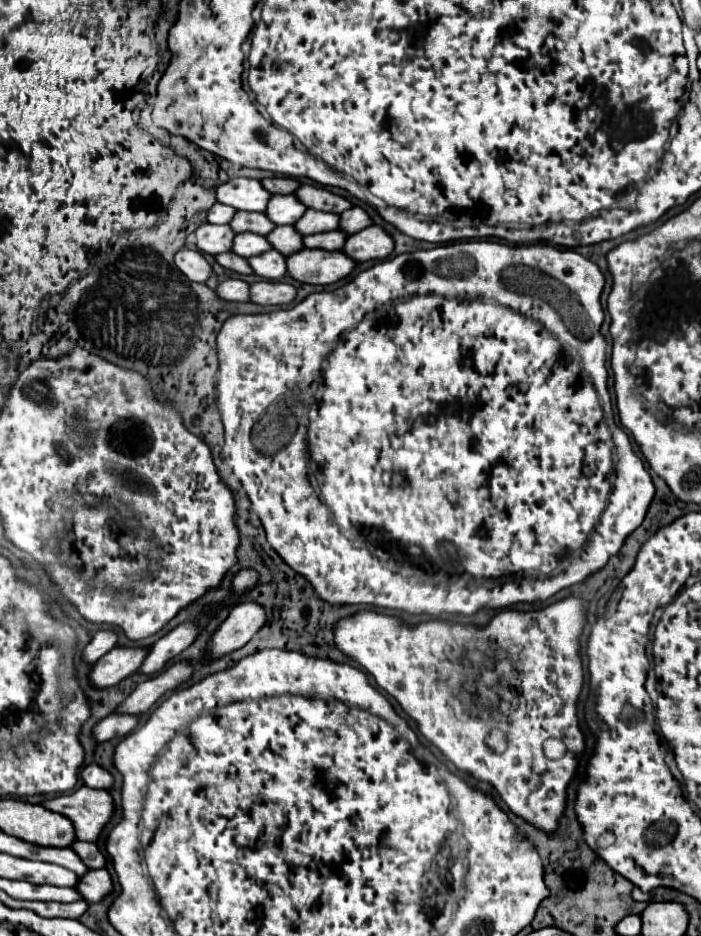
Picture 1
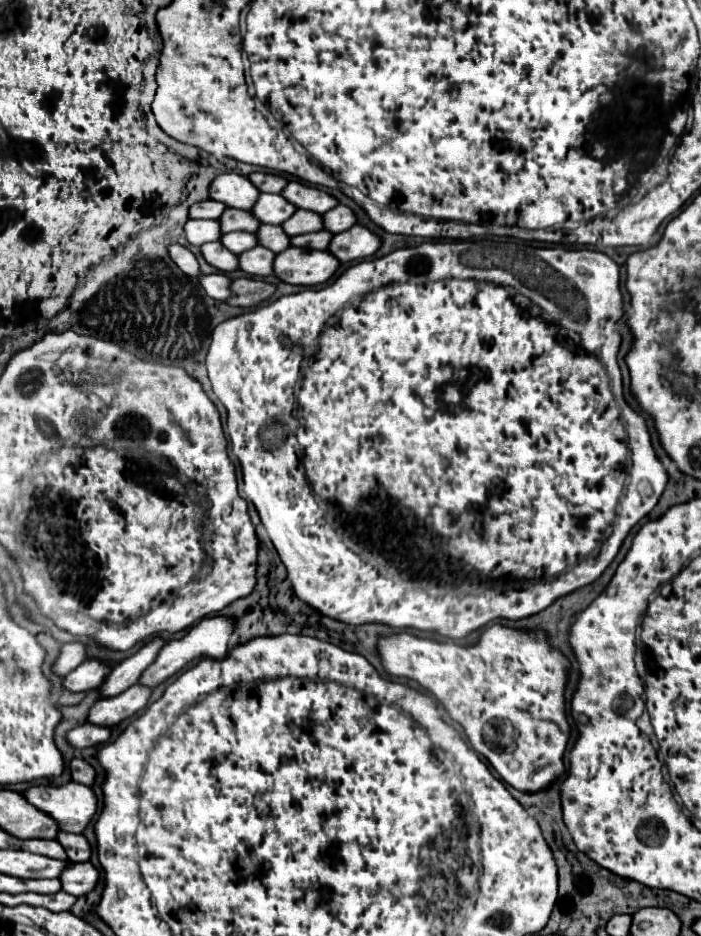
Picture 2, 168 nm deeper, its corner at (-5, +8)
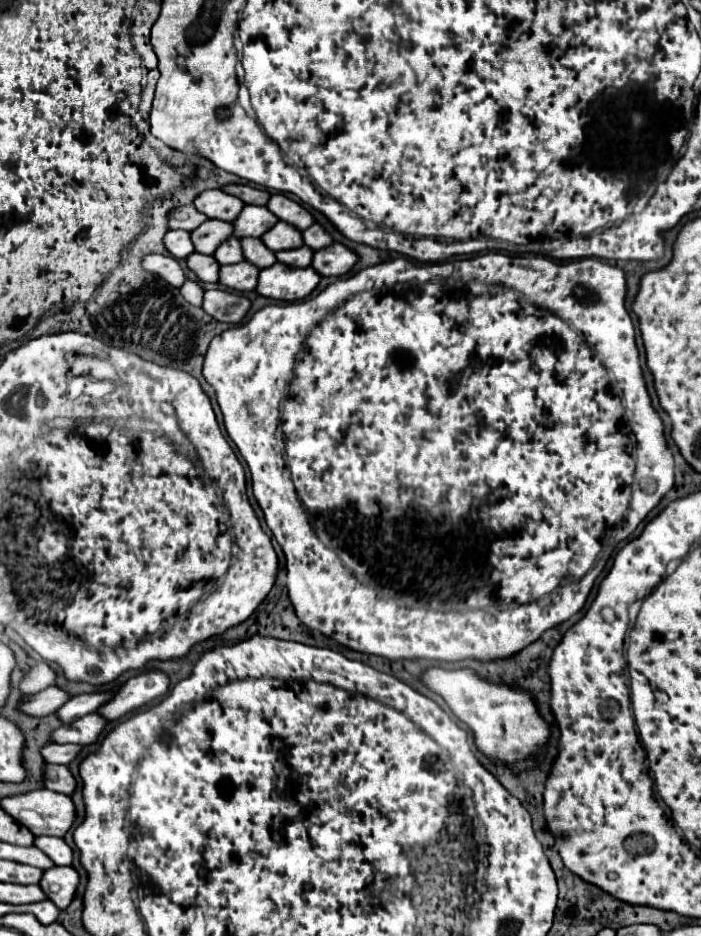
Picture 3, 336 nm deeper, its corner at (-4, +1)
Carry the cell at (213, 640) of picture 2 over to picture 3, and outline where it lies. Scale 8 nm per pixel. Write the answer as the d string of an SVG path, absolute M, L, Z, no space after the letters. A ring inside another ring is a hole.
M148 671L148 673L140 673L136 677L130 677L116 693L110 701L106 701L104 705L100 705L100 709L96 711L100 717L104 717L106 721L114 721L120 719L128 713L134 713L136 709L140 709L142 705L146 705L148 701L168 693L168 675L164 675L162 671Z

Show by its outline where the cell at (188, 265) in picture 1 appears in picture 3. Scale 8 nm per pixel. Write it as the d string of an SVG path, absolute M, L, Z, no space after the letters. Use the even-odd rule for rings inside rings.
M146 255L142 259L142 269L158 275L170 287L180 287L186 281L180 263L174 261L174 257L170 257L170 255Z

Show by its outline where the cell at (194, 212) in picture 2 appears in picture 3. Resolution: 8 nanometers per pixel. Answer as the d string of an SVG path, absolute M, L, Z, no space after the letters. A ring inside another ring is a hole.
M194 205L190 207L176 207L168 213L168 229L184 229L184 231L192 231L198 225L202 225L202 221L206 221L206 217L202 217L202 213L198 213L194 209Z

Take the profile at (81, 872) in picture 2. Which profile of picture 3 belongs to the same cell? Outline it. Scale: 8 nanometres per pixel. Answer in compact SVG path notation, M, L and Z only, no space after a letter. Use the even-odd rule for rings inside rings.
M50 867L42 873L38 885L58 909L66 909L72 903L78 879L80 877L72 867Z

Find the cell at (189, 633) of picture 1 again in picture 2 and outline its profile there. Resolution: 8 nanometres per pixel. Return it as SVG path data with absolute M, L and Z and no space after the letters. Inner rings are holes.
M161 636L153 638L151 642L147 642L137 654L125 658L121 664L117 664L113 668L113 672L107 676L107 680L99 686L99 692L109 698L109 696L117 696L123 690L127 690L129 686L137 684L137 680L141 678L141 674L145 672L145 668L149 668L155 658L159 656L159 650L167 644L167 640L163 640Z

